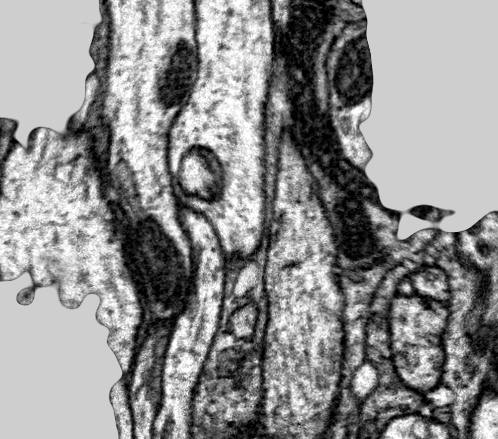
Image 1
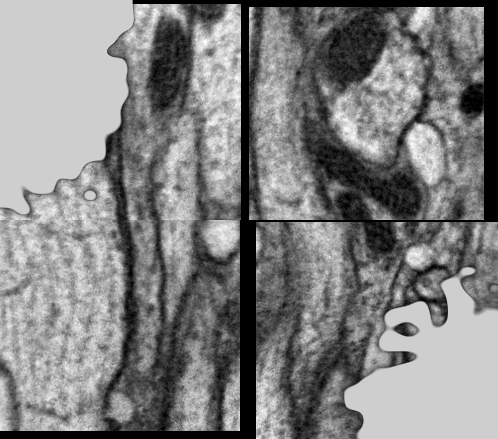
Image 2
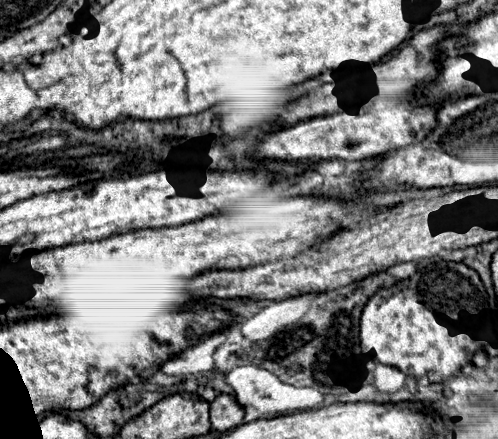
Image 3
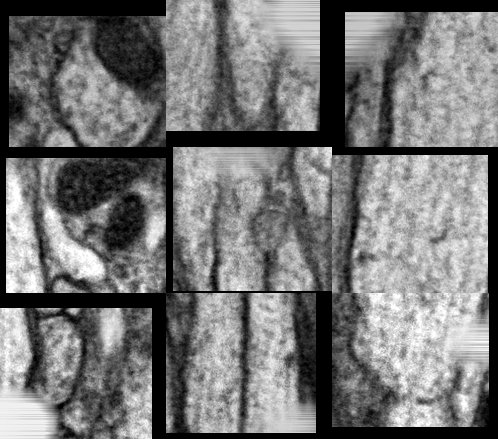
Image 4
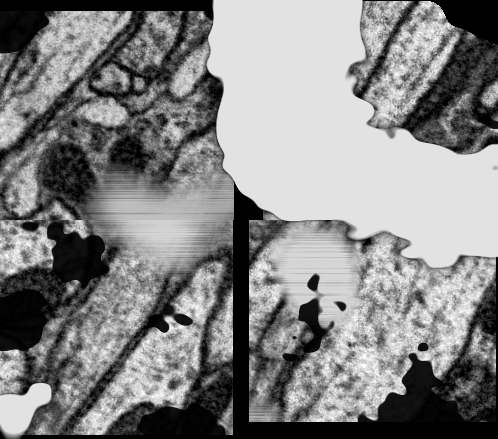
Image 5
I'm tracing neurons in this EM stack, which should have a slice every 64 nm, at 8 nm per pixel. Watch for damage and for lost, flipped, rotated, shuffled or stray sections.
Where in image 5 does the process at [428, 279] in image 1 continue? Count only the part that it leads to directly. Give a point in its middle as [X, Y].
[112, 77]

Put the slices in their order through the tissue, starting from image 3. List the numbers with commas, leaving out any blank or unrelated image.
3, 4, 5, 2, 1

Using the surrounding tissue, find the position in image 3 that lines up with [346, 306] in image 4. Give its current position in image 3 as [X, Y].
[126, 134]

